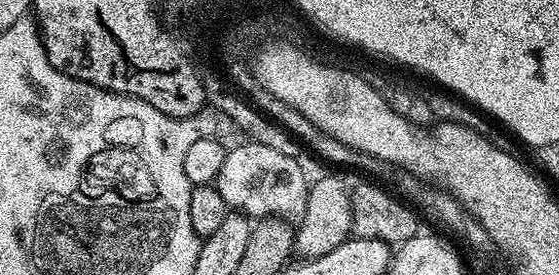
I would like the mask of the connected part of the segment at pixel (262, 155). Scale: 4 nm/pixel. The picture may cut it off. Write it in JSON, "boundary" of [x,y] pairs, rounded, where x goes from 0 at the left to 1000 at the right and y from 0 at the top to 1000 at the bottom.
{"boundary":[[[436,520],[404,553],[385,662],[408,756],[433,771],[449,796],[501,789],[517,811],[537,804],[547,771],[556,640],[542,585],[528,567],[485,549],[485,535]]]}

